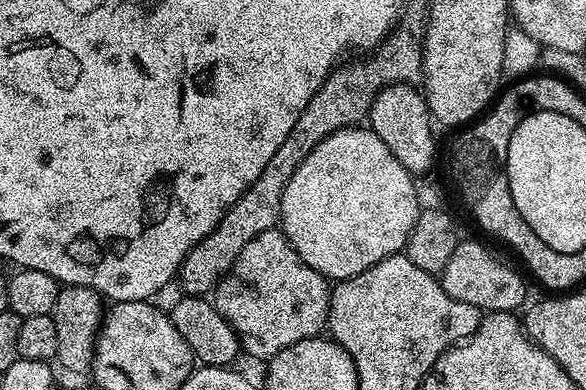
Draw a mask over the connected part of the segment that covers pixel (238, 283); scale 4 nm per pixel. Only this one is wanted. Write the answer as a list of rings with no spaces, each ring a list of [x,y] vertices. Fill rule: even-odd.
[[[280,227],[263,230],[239,254],[233,269],[221,277],[211,293],[214,306],[235,330],[244,355],[268,361],[295,342],[312,340],[326,331],[330,281],[320,276],[291,246]]]

